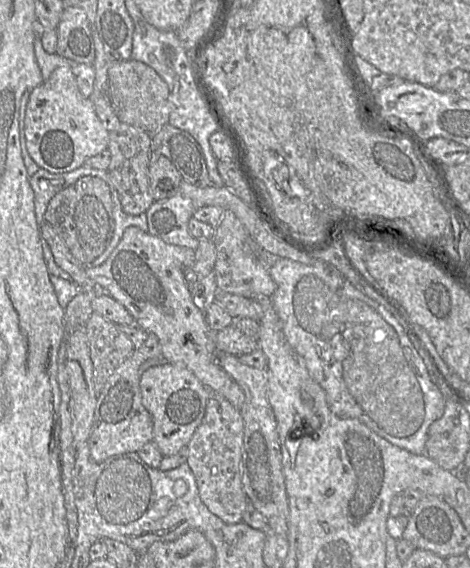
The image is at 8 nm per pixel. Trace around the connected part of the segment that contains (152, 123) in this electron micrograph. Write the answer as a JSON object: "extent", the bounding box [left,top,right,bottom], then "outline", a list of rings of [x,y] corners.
{"extent":[107,59,173,135],"outline":[[[134,59],[109,65],[107,97],[120,122],[143,130],[150,135],[168,123],[169,115],[173,111],[173,103],[170,101],[166,82],[153,68]]]}

